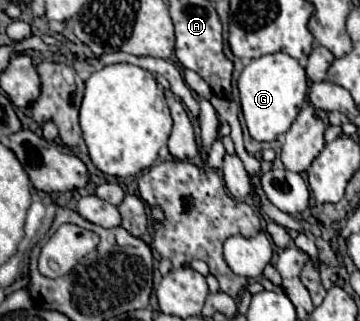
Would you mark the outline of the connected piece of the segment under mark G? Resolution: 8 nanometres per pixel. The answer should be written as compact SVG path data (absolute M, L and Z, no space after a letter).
M270 53L262 55L258 59L252 59L240 79L238 79L238 89L240 89L240 101L242 101L242 113L246 117L246 125L250 135L256 141L274 141L278 135L286 133L296 119L306 91L306 71L294 57L286 53Z

